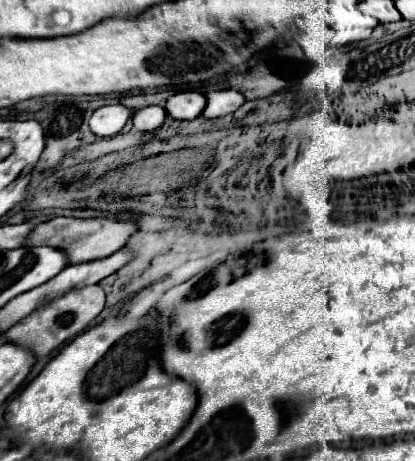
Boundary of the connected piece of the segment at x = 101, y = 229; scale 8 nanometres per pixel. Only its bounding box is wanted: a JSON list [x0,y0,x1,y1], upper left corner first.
[28,218,138,264]

